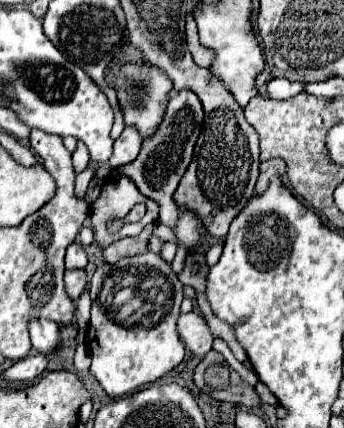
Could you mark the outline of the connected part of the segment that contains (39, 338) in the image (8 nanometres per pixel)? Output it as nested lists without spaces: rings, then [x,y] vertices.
[[[33,319],[29,323],[29,333],[31,333],[31,343],[33,347],[43,353],[43,355],[53,355],[61,347],[61,329],[57,323],[47,321],[47,319]]]

